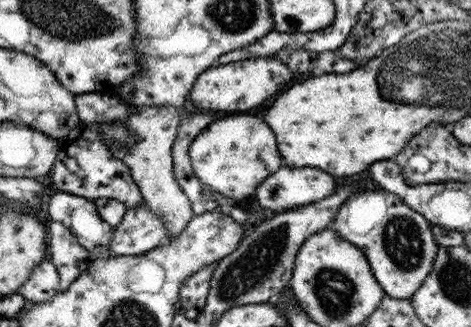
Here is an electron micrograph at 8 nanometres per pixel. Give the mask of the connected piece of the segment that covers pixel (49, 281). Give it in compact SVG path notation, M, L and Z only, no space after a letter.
M46 258L36 265L29 277L16 289L26 301L41 303L49 301L58 292L60 281L55 266Z

